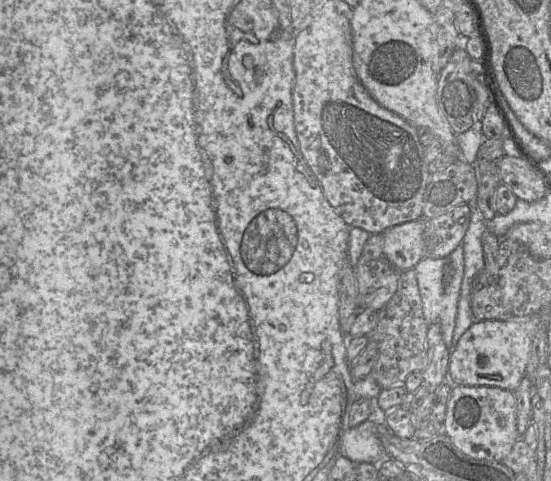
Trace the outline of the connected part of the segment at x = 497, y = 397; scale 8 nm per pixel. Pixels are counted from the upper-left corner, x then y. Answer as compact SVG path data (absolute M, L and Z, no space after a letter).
M458 385L450 393L444 433L467 456L480 460L502 460L521 438L517 430L517 403L514 393L499 387Z

